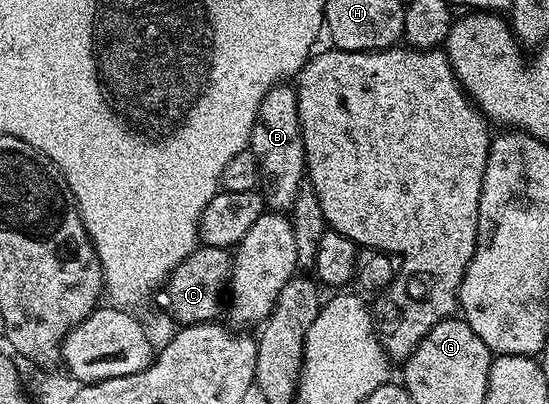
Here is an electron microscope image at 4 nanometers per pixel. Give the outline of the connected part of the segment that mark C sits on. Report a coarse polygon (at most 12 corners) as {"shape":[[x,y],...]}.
{"shape":[[203,244],[167,277],[176,325],[205,324],[224,307],[233,256]]}

